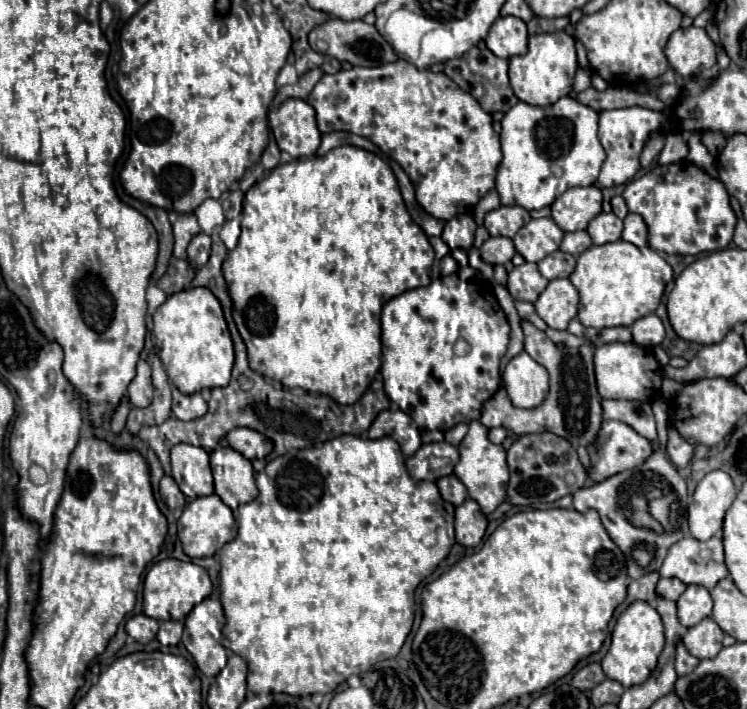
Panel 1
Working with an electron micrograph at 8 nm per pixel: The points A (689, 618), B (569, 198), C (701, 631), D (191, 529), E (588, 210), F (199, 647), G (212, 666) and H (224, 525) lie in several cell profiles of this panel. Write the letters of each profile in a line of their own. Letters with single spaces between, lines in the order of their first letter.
A
B E
C
D H
F G

